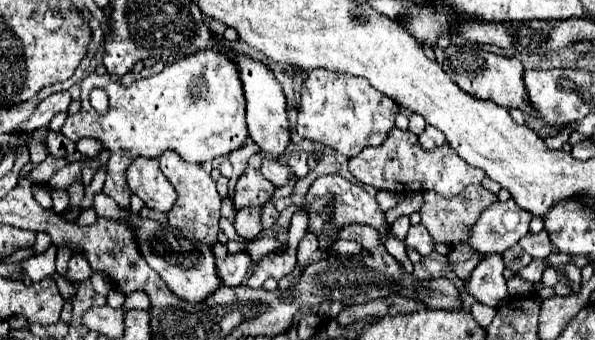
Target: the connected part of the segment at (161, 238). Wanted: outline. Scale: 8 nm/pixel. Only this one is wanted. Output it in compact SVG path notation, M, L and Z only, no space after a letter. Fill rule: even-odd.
M142 208L140 214L128 216L132 226L136 226L136 236L140 240L140 252L144 254L144 260L160 274L160 278L168 284L168 288L186 302L204 302L208 296L212 296L222 280L216 270L216 256L210 246L204 246L200 240L192 238L188 232L182 232L168 224L166 214L154 212L150 208Z

